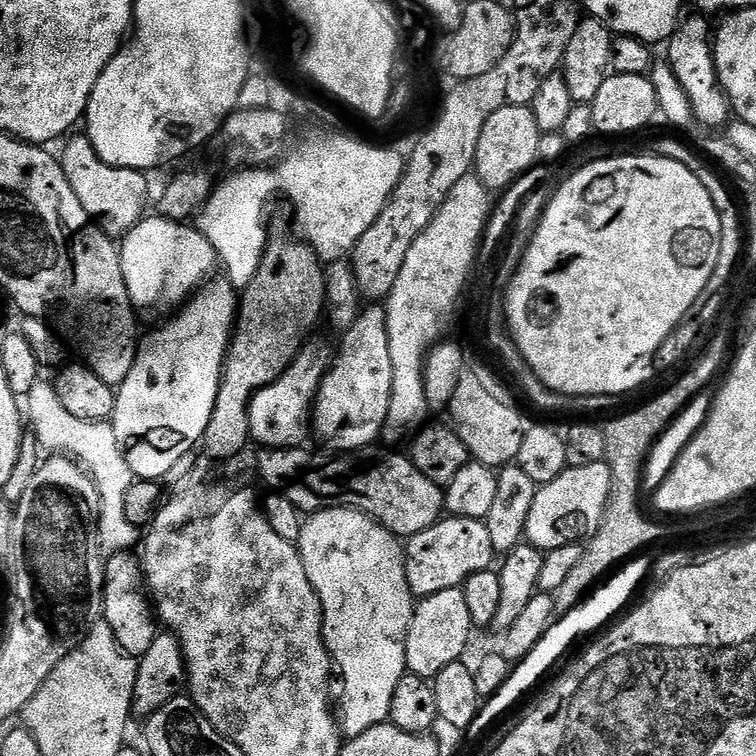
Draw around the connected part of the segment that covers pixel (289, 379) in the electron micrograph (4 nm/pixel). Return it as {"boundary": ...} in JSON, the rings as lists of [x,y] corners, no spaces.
{"boundary":[[[309,342],[277,380],[254,394],[248,407],[250,437],[255,443],[257,440],[261,444],[261,449],[295,448],[305,443],[303,440],[310,436],[312,406],[316,403],[320,383],[324,381],[324,375],[327,374],[333,359],[334,352],[331,347],[328,349],[324,344]]]}

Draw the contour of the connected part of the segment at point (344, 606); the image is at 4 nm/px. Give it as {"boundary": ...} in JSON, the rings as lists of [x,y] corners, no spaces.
{"boundary":[[[337,506],[334,508],[324,508],[321,512],[313,512],[300,525],[300,538],[298,541],[302,566],[306,566],[306,578],[314,586],[318,598],[322,602],[322,614],[324,615],[324,644],[328,647],[332,657],[333,665],[338,669],[338,676],[344,679],[344,697],[338,704],[338,723],[340,731],[345,737],[351,738],[370,730],[370,726],[378,726],[385,723],[390,717],[390,702],[394,702],[394,689],[398,682],[406,674],[408,663],[406,662],[406,634],[412,621],[412,610],[414,607],[414,597],[406,582],[406,572],[404,570],[404,548],[401,541],[393,532],[388,532],[378,523],[372,520],[364,512],[356,512],[353,508]]]}

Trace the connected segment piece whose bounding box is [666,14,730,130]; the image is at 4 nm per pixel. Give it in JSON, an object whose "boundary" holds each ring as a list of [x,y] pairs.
{"boundary":[[[695,14],[696,16],[685,15],[680,23],[676,25],[676,29],[672,31],[672,36],[666,42],[668,48],[668,56],[666,63],[674,70],[674,74],[678,78],[678,82],[682,82],[682,90],[686,90],[688,100],[692,104],[692,115],[695,123],[698,125],[705,124],[708,130],[716,130],[712,128],[723,129],[730,120],[730,105],[724,95],[724,89],[720,86],[720,79],[716,73],[716,63],[712,57],[712,42],[710,39],[710,24],[708,24],[703,15]]]}

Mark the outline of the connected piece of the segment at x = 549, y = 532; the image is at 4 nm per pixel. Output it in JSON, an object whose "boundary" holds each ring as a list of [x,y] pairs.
{"boundary":[[[607,463],[565,468],[554,482],[537,487],[534,506],[526,518],[524,540],[547,554],[567,544],[587,541],[598,530],[608,499],[612,497],[612,475]]]}

